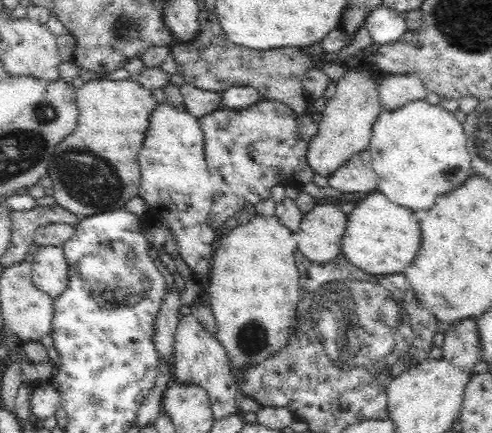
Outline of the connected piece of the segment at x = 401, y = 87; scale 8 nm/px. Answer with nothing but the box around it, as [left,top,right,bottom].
[379,74,426,111]

